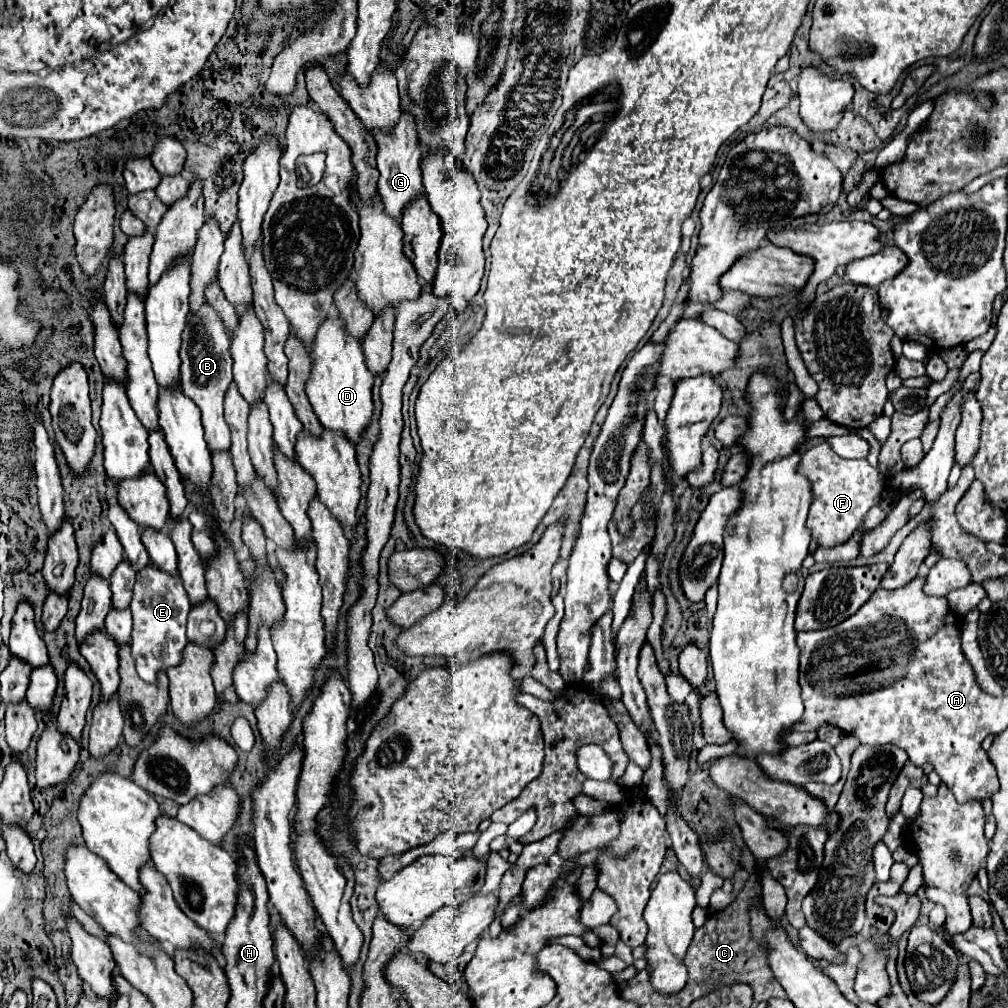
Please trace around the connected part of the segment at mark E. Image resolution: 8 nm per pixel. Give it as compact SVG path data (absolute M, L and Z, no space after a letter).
M148 567L136 575L134 599L130 603L134 629L132 629L132 657L136 661L136 671L146 683L156 683L160 671L172 669L180 665L186 639L186 617L190 613L190 601L182 587L180 577L172 577L168 573L158 571L156 567Z

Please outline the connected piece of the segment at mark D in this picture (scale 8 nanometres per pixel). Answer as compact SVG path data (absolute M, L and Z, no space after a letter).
M330 315L316 333L310 357L312 357L312 375L306 383L306 393L314 407L316 417L320 419L324 429L338 431L344 437L348 437L348 441L358 445L374 415L374 401L372 401L374 377L366 369L360 343L344 331L342 321L338 317Z

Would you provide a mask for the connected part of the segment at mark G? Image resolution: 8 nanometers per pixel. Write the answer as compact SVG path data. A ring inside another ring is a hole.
M402 113L398 125L394 127L392 135L374 135L376 143L378 143L378 171L380 171L380 181L378 181L378 193L384 201L384 213L388 213L388 217L392 217L394 221L400 223L400 217L404 213L404 209L420 195L424 195L422 189L422 169L420 169L420 161L424 155L422 145L418 143L418 135L416 135L416 127L414 127L414 119L408 117L406 113Z

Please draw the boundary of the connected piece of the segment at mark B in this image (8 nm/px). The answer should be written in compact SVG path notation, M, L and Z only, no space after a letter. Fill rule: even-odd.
M206 303L204 309L194 317L188 317L182 341L182 393L190 397L202 411L202 425L206 433L206 443L212 453L230 451L230 429L224 421L224 393L232 385L232 357L230 357L230 339L222 329L222 321L216 311Z

